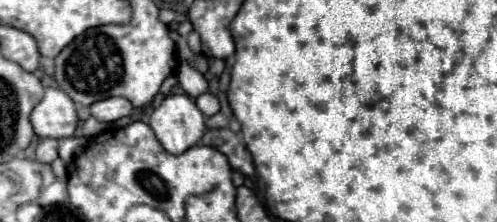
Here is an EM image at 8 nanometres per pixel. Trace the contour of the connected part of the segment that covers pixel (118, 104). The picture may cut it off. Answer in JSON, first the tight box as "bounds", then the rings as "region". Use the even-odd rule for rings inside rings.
{"bounds":[88,97,132,123],"region":[[[124,97],[100,99],[100,101],[92,103],[88,109],[90,109],[92,117],[96,117],[102,123],[112,123],[112,121],[118,121],[120,117],[128,117],[132,113],[132,105]]]}

